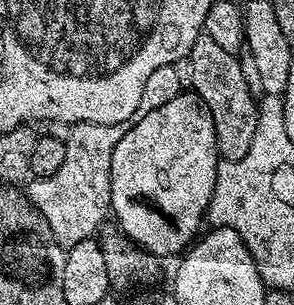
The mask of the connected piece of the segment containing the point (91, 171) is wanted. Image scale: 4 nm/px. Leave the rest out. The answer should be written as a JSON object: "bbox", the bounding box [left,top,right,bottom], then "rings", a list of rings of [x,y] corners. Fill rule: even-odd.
{"bbox":[25,122,126,248],"rings":[[[91,122],[73,123],[64,139],[66,143],[64,162],[56,174],[47,178],[35,178],[25,187],[26,197],[31,205],[38,209],[40,216],[54,233],[54,239],[59,246],[69,248],[80,244],[80,240],[95,237],[100,227],[107,221],[111,213],[112,152],[120,136],[124,136],[126,128],[125,122],[111,126]]]}

